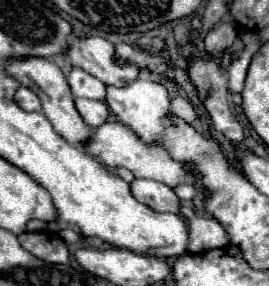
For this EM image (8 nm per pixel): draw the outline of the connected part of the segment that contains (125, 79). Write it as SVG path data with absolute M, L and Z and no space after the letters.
M89 37L89 39L73 39L69 51L63 55L67 61L71 61L73 67L79 67L93 77L101 79L105 85L113 87L125 87L133 83L139 77L139 67L133 63L119 65L115 55L115 45L101 37Z

